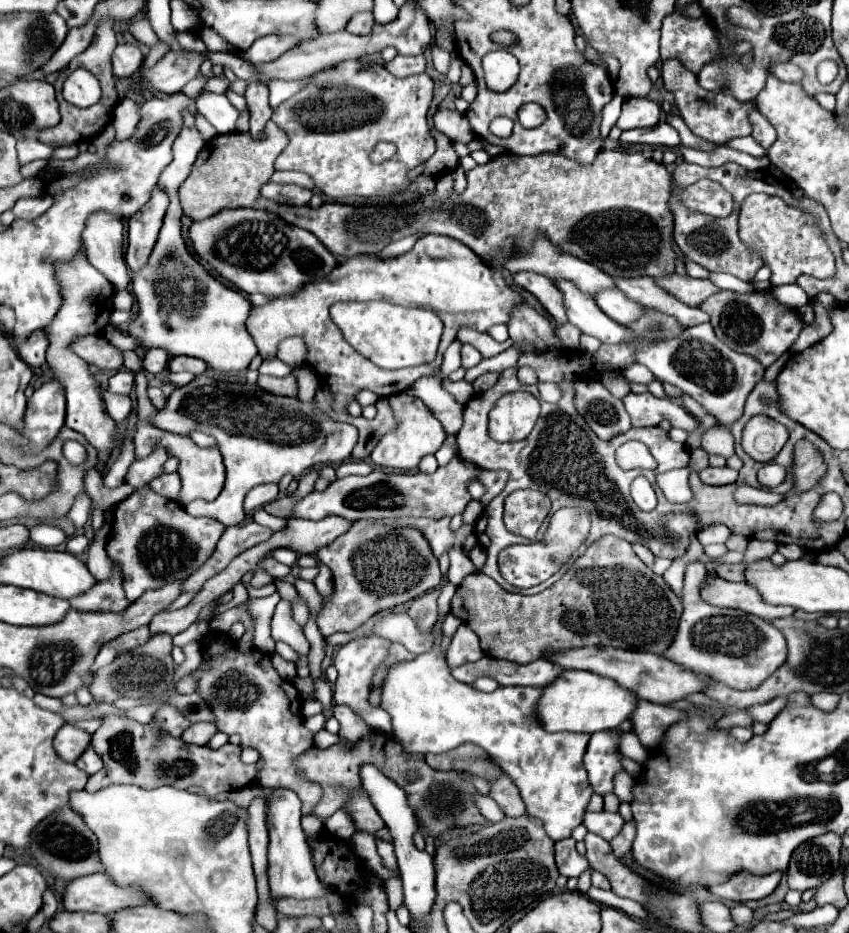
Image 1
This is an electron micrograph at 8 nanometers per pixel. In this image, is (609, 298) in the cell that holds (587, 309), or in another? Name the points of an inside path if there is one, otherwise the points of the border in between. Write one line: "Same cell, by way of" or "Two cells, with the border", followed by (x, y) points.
Two cells, with the border (593, 296), (596, 305), (600, 307), (602, 313), (605, 313), (608, 317), (610, 317), (610, 319), (613, 319), (616, 323), (626, 326)

